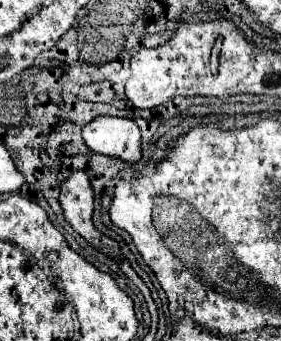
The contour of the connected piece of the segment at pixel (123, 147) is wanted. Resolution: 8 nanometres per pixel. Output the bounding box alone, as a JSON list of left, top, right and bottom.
[82,117,140,163]

